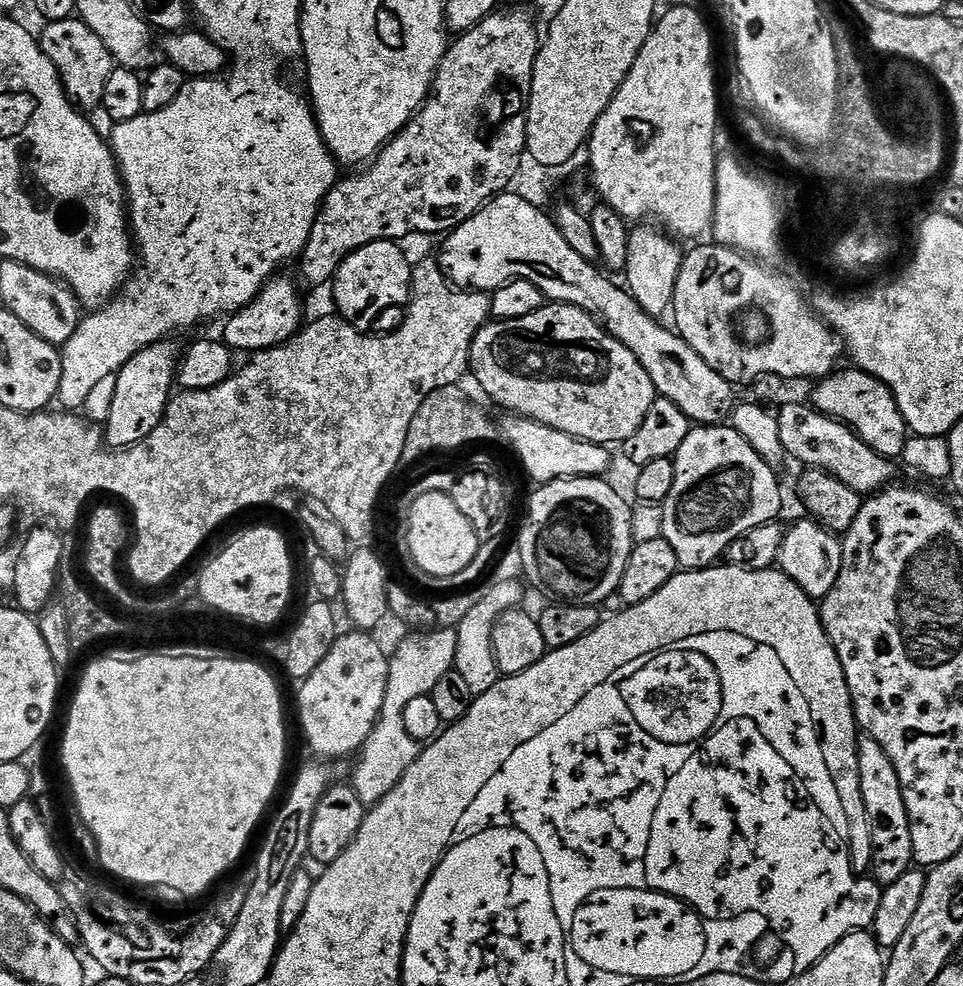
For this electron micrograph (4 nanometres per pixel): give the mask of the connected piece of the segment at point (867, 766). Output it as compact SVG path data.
M872 736L859 737L857 756L862 799L866 804L866 814L869 815L870 838L873 839L871 875L877 884L887 886L898 882L898 878L902 878L902 874L906 874L914 864L906 802L902 798L902 786L894 770L894 762L890 762L886 750L882 750L882 746L878 746Z

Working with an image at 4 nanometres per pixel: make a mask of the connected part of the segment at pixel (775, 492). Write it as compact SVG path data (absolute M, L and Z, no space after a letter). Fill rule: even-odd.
M696 426L686 434L686 442L682 442L674 457L674 487L662 505L662 539L674 546L681 569L699 570L715 565L734 538L779 517L776 515L780 512L780 484L772 472L773 467L731 426Z

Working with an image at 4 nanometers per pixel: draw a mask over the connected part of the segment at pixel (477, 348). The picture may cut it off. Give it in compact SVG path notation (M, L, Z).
M545 303L543 308L517 320L489 322L478 330L472 339L470 372L480 383L480 388L508 414L562 430L579 440L595 444L623 445L642 426L646 410L658 398L650 374L642 370L638 358L622 346L588 312L569 304Z

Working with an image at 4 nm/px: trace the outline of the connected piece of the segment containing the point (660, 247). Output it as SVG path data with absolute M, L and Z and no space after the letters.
M636 226L628 233L630 255L626 258L626 266L622 276L623 279L628 279L626 281L628 291L636 299L638 306L642 306L642 310L646 310L646 314L660 318L663 317L663 312L665 315L671 309L672 299L674 298L674 286L678 286L678 274L685 258L685 253L683 251L680 252L679 247L681 248L681 245L673 237L652 226Z

